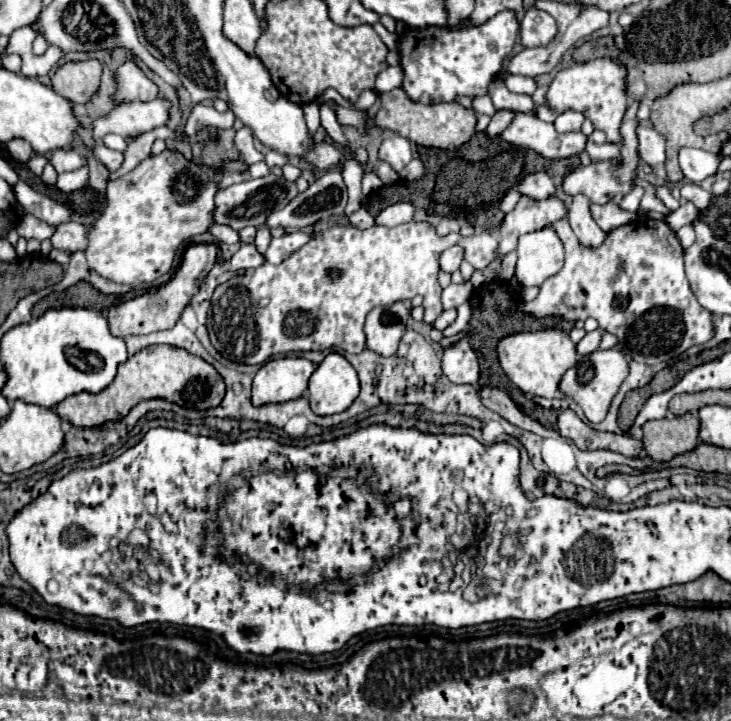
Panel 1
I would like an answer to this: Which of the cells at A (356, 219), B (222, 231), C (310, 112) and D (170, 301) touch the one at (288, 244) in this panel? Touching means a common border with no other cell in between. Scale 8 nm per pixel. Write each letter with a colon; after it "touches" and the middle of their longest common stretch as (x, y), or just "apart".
A: apart
B: apart
C: apart
D: apart

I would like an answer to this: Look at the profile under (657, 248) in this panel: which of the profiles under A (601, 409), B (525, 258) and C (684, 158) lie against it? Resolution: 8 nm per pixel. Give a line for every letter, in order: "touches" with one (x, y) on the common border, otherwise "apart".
A: touches (623, 352)
B: touches (564, 254)
C: apart

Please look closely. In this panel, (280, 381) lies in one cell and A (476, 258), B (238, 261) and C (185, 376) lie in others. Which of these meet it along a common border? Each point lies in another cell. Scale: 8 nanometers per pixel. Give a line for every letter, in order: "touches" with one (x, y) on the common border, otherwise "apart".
A: touches (280, 355)
B: apart
C: apart

